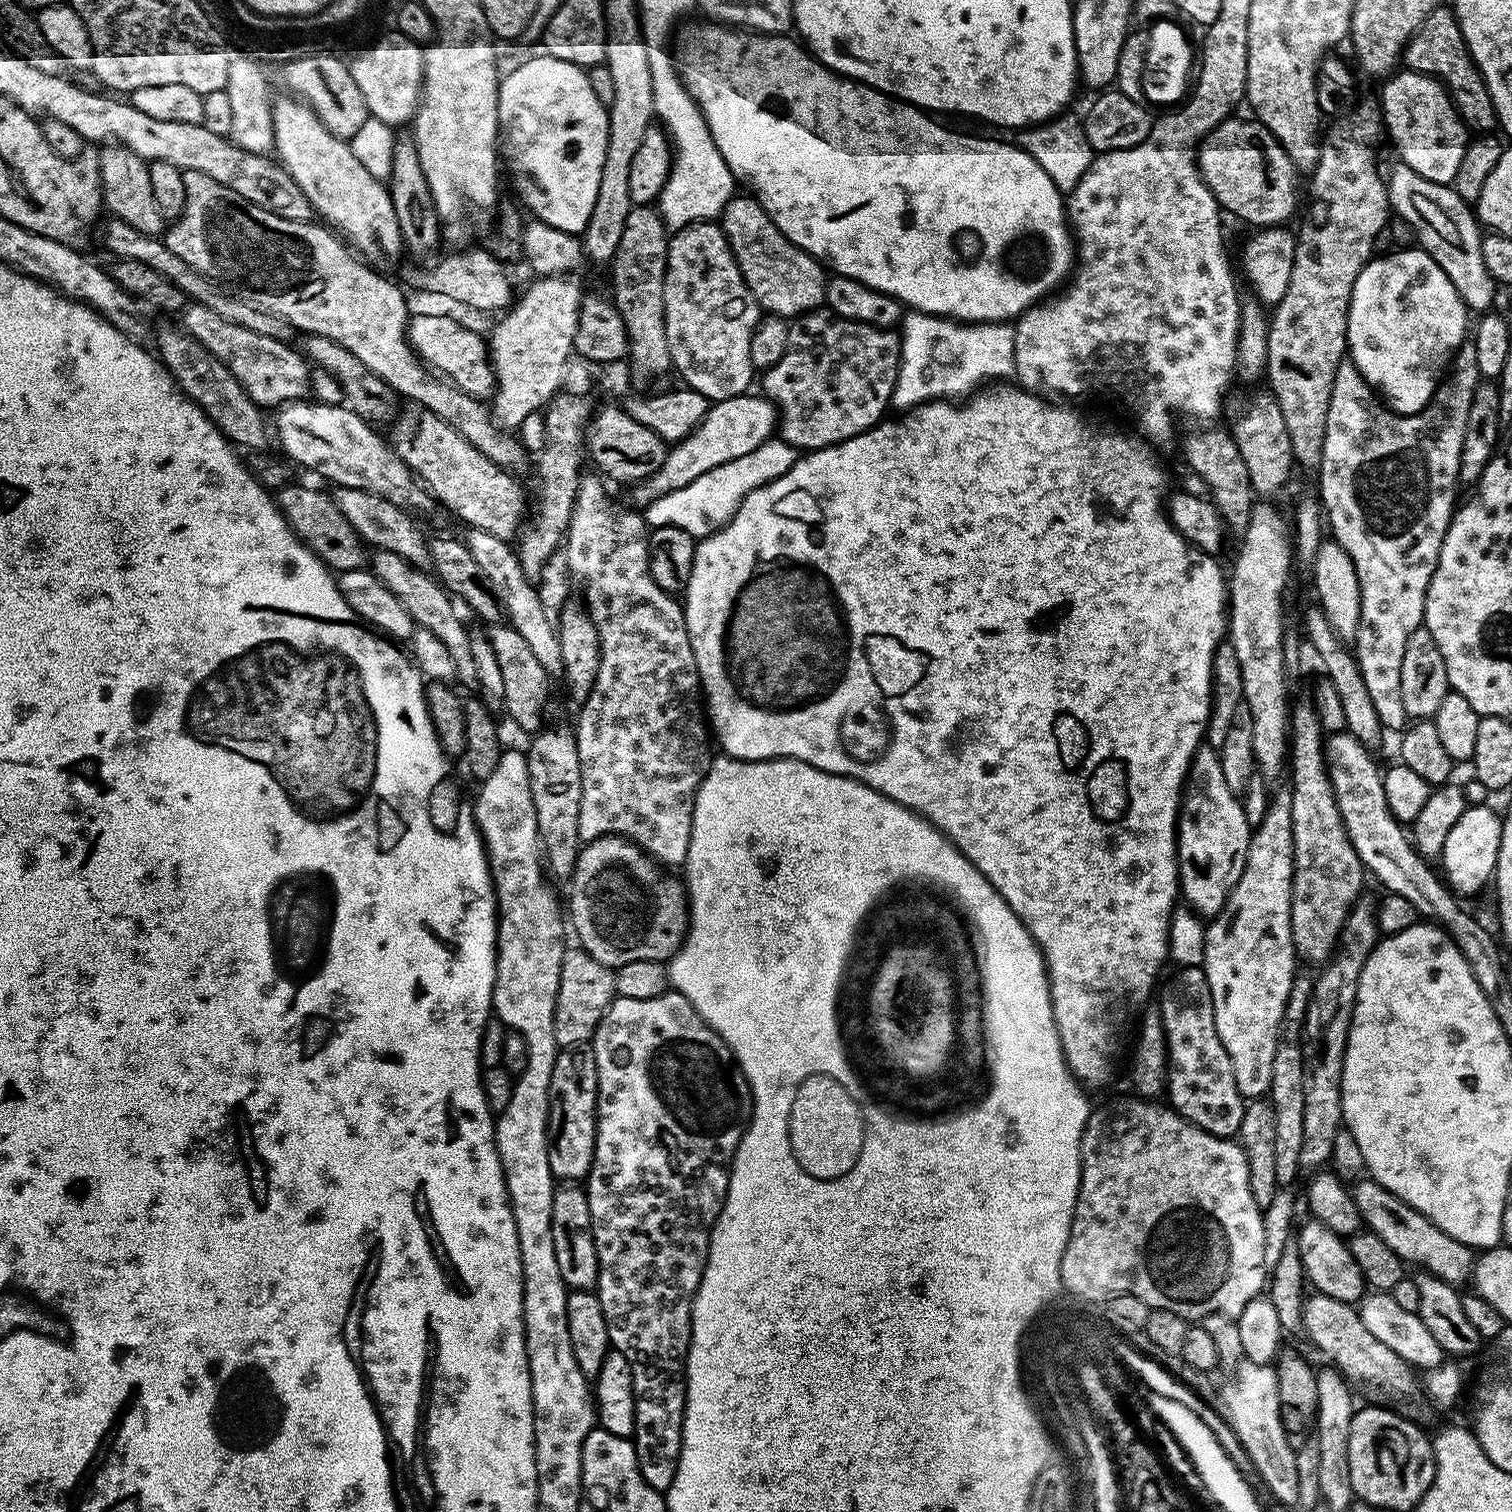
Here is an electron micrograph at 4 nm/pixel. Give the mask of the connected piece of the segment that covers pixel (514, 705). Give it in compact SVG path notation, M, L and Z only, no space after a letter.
M497 623L495 626L489 627L486 633L490 646L493 647L494 656L498 660L498 667L502 672L502 683L505 690L503 711L508 711L509 718L522 731L528 732L527 734L539 732L545 723L544 707L548 704L548 683L550 683L548 672L542 666L542 662L538 662L538 658L534 658L534 650L530 650L526 638L522 638L522 634L518 634L518 630L514 630L507 623Z

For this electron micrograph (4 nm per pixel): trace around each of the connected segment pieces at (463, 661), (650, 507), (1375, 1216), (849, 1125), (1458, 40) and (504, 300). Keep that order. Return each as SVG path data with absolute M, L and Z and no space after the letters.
M373 551L370 556L370 570L387 586L390 594L394 594L394 598L398 598L402 606L406 606L417 625L430 630L430 634L434 634L434 638L438 638L438 642L442 642L442 646L450 650L450 659L454 661L456 671L455 679L461 680L468 688L479 689L478 671L470 652L470 632L460 623L460 616L456 613L457 605L448 589L425 569L415 568L413 564L406 562L406 558L398 558L398 554Z
M779 438L767 440L765 444L758 446L758 450L750 450L750 454L744 455L743 458L734 458L734 462L714 466L714 470L706 470L706 474L702 474L702 478L694 478L694 482L690 482L690 486L682 486L670 494L652 500L643 509L642 515L652 528L661 528L669 524L686 530L691 536L706 537L716 529L724 527L731 520L732 515L736 513L741 502L751 492L770 483L771 480L778 479L782 474L786 474L796 465L797 459L797 449L791 448L786 441Z
M1360 1178L1351 1185L1350 1195L1358 1206L1360 1219L1366 1225L1367 1231L1378 1234L1398 1258L1404 1260L1405 1265L1417 1264L1420 1270L1427 1270L1431 1275L1442 1278L1453 1286L1467 1285L1472 1279L1474 1267L1473 1249L1466 1247L1462 1242L1450 1238L1430 1218L1423 1216L1418 1210L1414 1210L1402 1198L1390 1194L1376 1180Z
M824 1073L807 1076L799 1084L788 1115L788 1137L795 1161L802 1167L804 1173L819 1180L833 1180L844 1177L853 1168L864 1141L864 1120L861 1118L860 1109L861 1105L857 1099L847 1095L845 1089L837 1081Z
M1441 6L1429 14L1426 22L1422 22L1420 29L1404 47L1402 60L1411 71L1435 76L1447 88L1456 112L1473 133L1492 134L1497 131L1498 121L1490 90L1472 60L1470 50L1462 38L1462 30L1456 21L1455 11L1451 7Z
M456 250L453 256L444 256L437 264L432 264L429 268L424 268L421 272L416 272L412 276L412 284L416 288L425 288L428 292L433 292L436 296L445 296L448 300L453 300L456 304L465 304L468 308L473 308L476 312L496 312L507 309L513 303L512 284L508 281L508 276L504 273L504 268L499 259L491 251L488 252L464 252L468 250Z

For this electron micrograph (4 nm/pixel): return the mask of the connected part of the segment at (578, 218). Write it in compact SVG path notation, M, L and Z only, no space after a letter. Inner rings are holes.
M547 54L520 64L508 77L500 80L498 118L499 143L502 156L508 159L508 168L516 172L512 184L520 196L528 195L524 204L535 219L546 222L563 232L583 233L590 222L590 210L598 199L598 182L602 182L602 162L606 162L608 141L608 109L598 102L590 90L588 73L579 64L562 62Z

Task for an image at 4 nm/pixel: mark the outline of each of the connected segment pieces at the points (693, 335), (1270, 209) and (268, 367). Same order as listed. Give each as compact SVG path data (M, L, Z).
M716 222L688 224L673 231L668 241L668 261L664 279L666 342L670 342L672 368L680 371L687 387L710 402L745 395L752 384L754 369L750 362L750 338L762 319L762 309L738 270L732 247Z
M1236 118L1224 119L1219 126L1213 128L1203 140L1200 141L1196 150L1196 166L1200 169L1200 176L1204 180L1204 185L1214 194L1217 204L1225 213L1228 212L1232 216L1237 216L1240 220L1245 220L1248 224L1253 224L1253 229L1263 230L1265 228L1278 228L1287 225L1287 220L1291 218L1296 212L1296 175L1298 169L1290 157L1287 156L1286 150L1281 146L1279 141L1276 140L1274 134L1260 123L1255 118L1249 120L1234 120Z
M189 303L182 313L182 327L218 362L225 364L238 378L238 382L250 394L250 398L265 409L275 409L289 402L300 402L309 395L310 364L299 351L296 352L283 340L275 340L262 334L254 334L254 330L246 330L246 326L238 326L226 322L214 310L201 304Z

